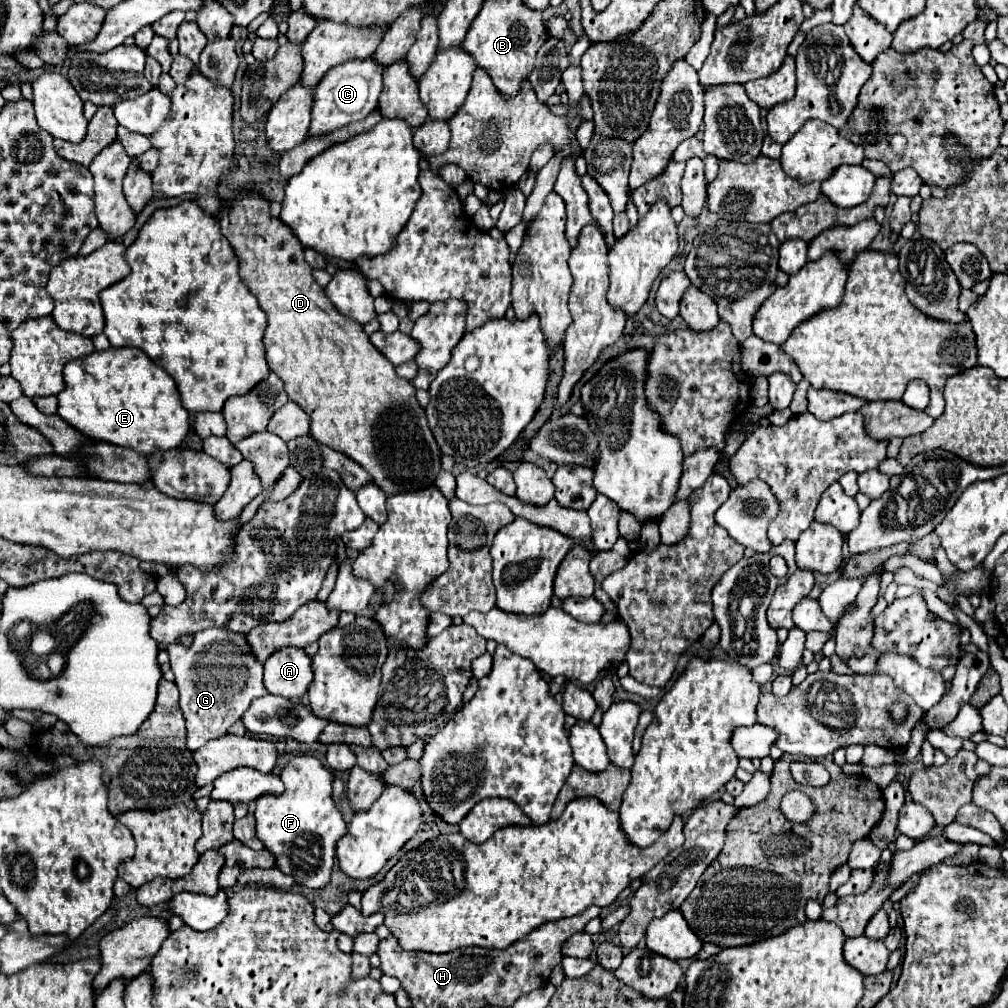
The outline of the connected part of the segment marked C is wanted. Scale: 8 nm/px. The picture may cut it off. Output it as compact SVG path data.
M369 58L369 62L345 62L343 66L335 66L325 74L325 78L315 88L313 106L311 106L311 124L309 136L325 136L341 126L367 118L369 112L377 108L377 100L383 88L381 82L381 66Z

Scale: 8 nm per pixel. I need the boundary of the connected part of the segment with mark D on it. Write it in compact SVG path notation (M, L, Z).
M249 192L239 196L233 204L235 206L223 208L217 216L221 234L231 242L241 260L239 274L243 276L243 282L267 314L269 326L263 342L269 370L283 380L289 400L299 404L309 414L311 436L319 444L325 444L363 466L387 496L433 486L437 474L441 472L441 452L427 426L425 412L415 398L415 386L395 374L393 364L389 364L369 342L361 324L337 312L325 290L313 280L313 268L303 258L303 246L297 238L293 238L293 234L289 234L289 230L285 230L285 226L281 226L279 218L271 218L269 202L259 194Z

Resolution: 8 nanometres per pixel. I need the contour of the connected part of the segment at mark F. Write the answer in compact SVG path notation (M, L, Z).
M299 754L283 768L281 780L285 784L281 796L265 796L255 802L257 838L275 856L275 868L283 874L295 878L305 888L325 888L331 882L335 864L335 842L347 832L347 824L331 798L333 774L317 758Z

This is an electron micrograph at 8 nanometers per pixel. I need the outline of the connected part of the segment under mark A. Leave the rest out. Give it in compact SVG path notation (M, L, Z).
M277 650L277 654L267 658L263 668L267 692L283 698L303 696L313 680L311 658L303 650Z

